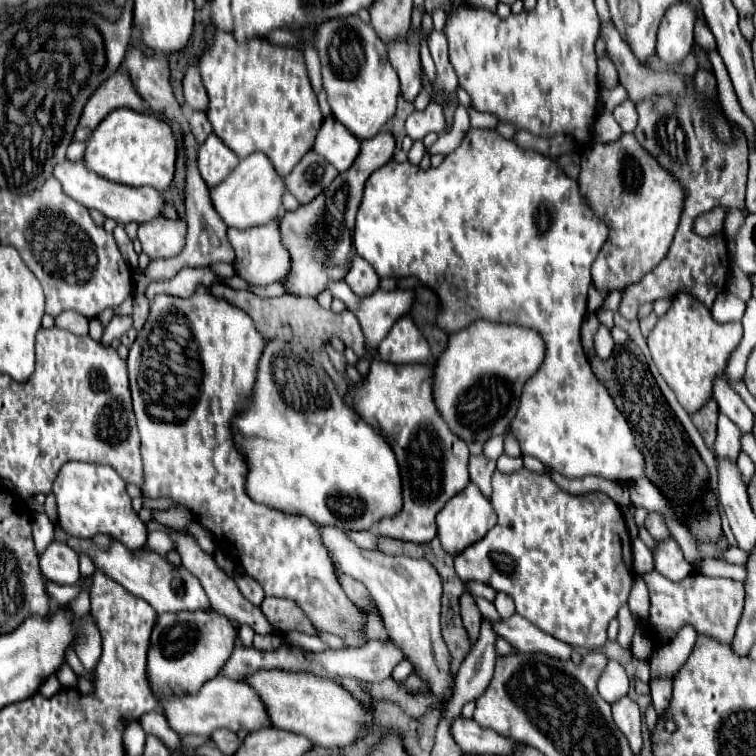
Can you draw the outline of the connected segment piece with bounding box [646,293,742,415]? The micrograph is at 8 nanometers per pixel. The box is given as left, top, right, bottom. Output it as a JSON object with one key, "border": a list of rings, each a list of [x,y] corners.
{"border":[[[680,293],[672,309],[658,319],[646,343],[660,375],[676,393],[678,403],[692,415],[712,397],[714,381],[724,373],[730,353],[740,345],[740,339],[740,323],[716,323],[710,309],[700,305],[692,295]]]}

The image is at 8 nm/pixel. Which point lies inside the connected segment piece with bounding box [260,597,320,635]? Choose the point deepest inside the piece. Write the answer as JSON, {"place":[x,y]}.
{"place":[282,613]}

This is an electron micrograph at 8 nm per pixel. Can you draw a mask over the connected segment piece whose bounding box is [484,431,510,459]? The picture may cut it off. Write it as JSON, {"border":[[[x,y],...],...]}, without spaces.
{"border":[[[510,431],[502,433],[502,435],[494,435],[484,443],[484,455],[488,455],[490,459],[498,459],[504,453],[504,435],[510,435]]]}

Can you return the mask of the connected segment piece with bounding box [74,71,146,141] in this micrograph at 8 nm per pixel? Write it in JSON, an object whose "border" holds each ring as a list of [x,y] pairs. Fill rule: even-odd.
{"border":[[[116,71],[108,81],[104,81],[104,85],[100,85],[100,89],[96,89],[96,93],[90,97],[88,105],[84,107],[80,125],[76,127],[76,141],[86,141],[92,131],[98,127],[98,123],[114,109],[118,107],[126,107],[138,113],[144,113],[146,105],[144,99],[138,95],[136,87],[132,85],[128,73],[124,71]]]}

